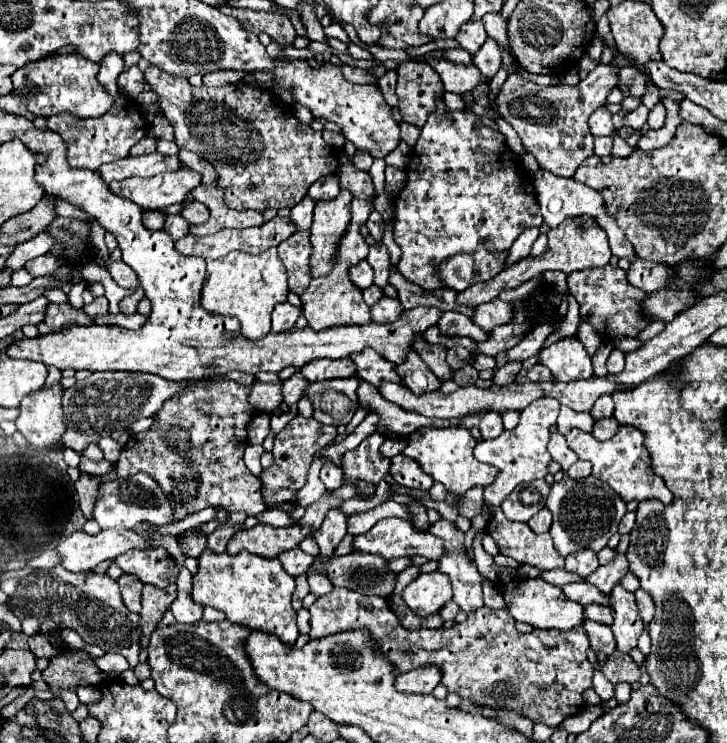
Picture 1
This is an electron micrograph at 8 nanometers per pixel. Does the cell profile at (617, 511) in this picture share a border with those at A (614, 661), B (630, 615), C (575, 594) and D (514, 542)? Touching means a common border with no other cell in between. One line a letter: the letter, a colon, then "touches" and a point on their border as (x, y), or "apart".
A: apart
B: apart
C: apart
D: touches (555, 547)

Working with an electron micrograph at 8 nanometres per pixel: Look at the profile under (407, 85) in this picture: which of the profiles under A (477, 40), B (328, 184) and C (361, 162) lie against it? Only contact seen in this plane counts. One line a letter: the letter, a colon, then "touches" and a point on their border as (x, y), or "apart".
A: apart
B: apart
C: apart

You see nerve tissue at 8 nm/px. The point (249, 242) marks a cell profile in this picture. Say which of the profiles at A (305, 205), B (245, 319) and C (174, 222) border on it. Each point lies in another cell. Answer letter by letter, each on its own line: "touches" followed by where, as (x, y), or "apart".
A: touches (293, 222)
B: touches (241, 251)
C: touches (181, 237)

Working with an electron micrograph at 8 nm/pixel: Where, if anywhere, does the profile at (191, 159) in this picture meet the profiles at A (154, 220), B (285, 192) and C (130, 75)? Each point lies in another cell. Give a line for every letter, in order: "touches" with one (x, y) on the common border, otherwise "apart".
A: apart
B: touches (203, 159)
C: apart

